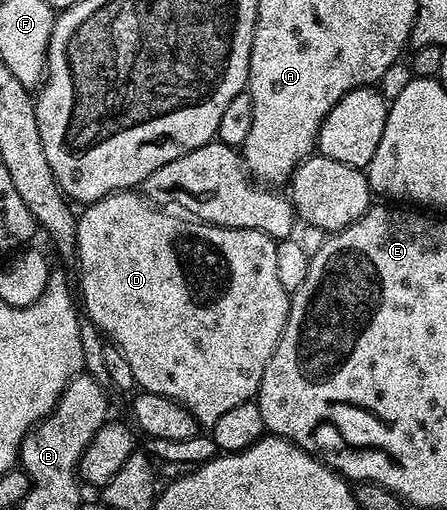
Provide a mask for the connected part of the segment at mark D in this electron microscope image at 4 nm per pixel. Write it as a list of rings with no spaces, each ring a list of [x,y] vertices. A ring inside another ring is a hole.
[[[120,190],[118,194],[105,196],[101,200],[90,203],[84,210],[87,211],[84,214],[80,213],[77,218],[75,245],[77,263],[79,262],[77,294],[81,299],[81,310],[99,329],[103,338],[114,343],[124,354],[135,377],[136,387],[148,394],[165,396],[179,402],[203,428],[213,427],[218,417],[228,412],[229,408],[252,401],[259,393],[261,376],[265,376],[265,364],[269,364],[281,340],[291,307],[289,291],[281,288],[281,280],[277,277],[276,239],[270,238],[268,234],[262,234],[260,230],[234,230],[224,226],[211,226],[208,222],[188,220],[170,209],[152,204],[142,193],[131,190]]]

